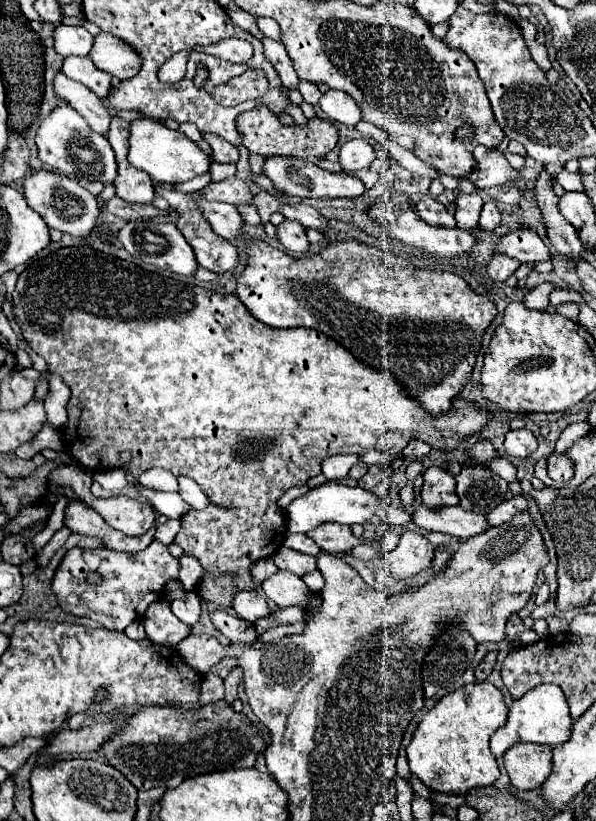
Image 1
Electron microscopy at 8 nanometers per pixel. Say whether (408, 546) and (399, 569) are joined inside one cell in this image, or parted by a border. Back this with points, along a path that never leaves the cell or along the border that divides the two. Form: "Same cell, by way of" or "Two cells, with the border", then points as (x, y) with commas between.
Same cell, by way of (408, 558)

